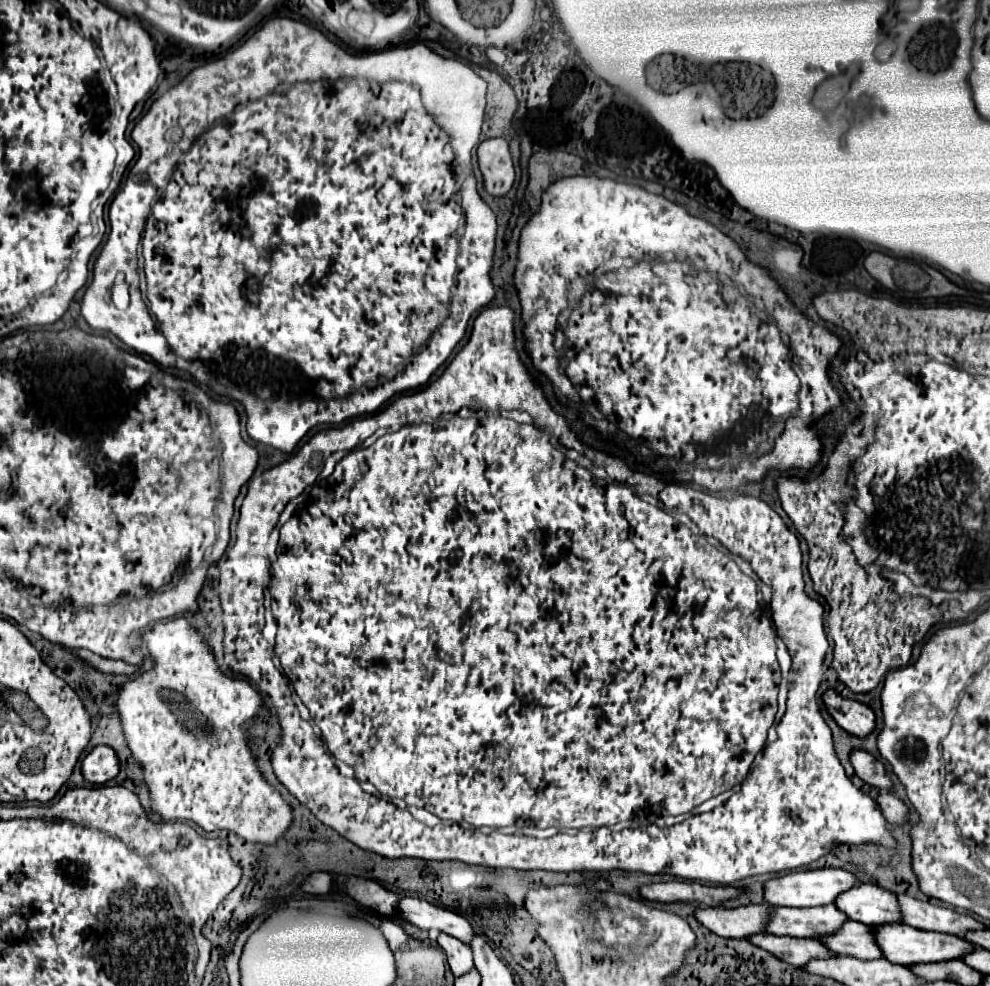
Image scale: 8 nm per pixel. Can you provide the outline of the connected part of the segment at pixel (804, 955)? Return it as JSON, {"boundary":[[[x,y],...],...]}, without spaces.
{"boundary":[[[752,934],[748,936],[748,940],[774,954],[776,958],[780,958],[782,962],[788,962],[796,968],[804,966],[804,962],[808,962],[810,958],[830,958],[832,952],[828,948],[824,948],[818,940],[808,940],[808,938],[792,938],[792,936],[774,936],[774,934]]]}

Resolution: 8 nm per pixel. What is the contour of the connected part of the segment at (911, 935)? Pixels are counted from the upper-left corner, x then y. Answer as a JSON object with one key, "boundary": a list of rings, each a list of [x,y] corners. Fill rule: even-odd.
{"boundary":[[[880,924],[872,928],[874,940],[882,952],[882,956],[894,964],[910,966],[910,964],[920,964],[920,962],[944,962],[952,958],[960,958],[962,954],[972,950],[972,944],[950,934],[940,934],[940,932],[926,932],[926,930],[916,930],[906,924]]]}

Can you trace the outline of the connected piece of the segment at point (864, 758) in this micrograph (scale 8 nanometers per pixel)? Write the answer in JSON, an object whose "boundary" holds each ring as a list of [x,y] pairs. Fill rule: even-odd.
{"boundary":[[[852,750],[850,752],[850,764],[852,764],[856,776],[860,776],[866,784],[876,786],[880,790],[892,788],[892,782],[886,776],[886,770],[884,770],[882,762],[876,760],[872,754],[868,754],[866,750]]]}

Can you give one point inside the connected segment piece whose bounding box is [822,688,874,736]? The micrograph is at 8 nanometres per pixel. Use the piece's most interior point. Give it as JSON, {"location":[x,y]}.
{"location":[856,718]}

